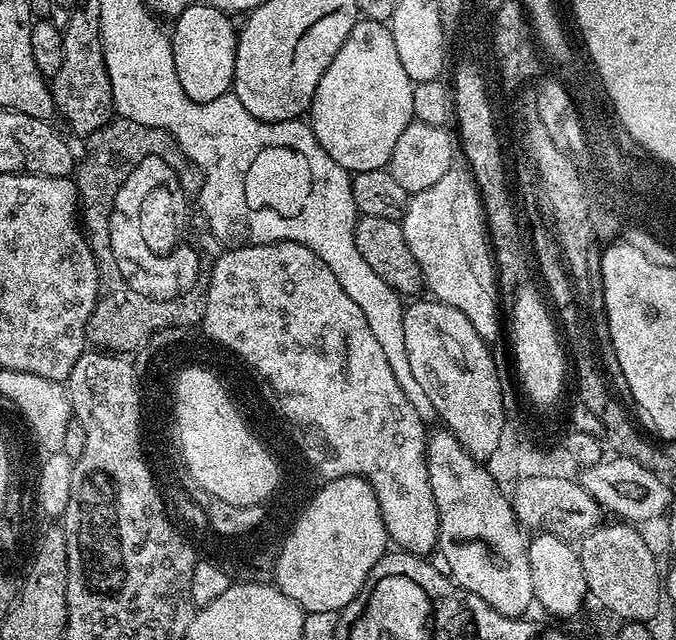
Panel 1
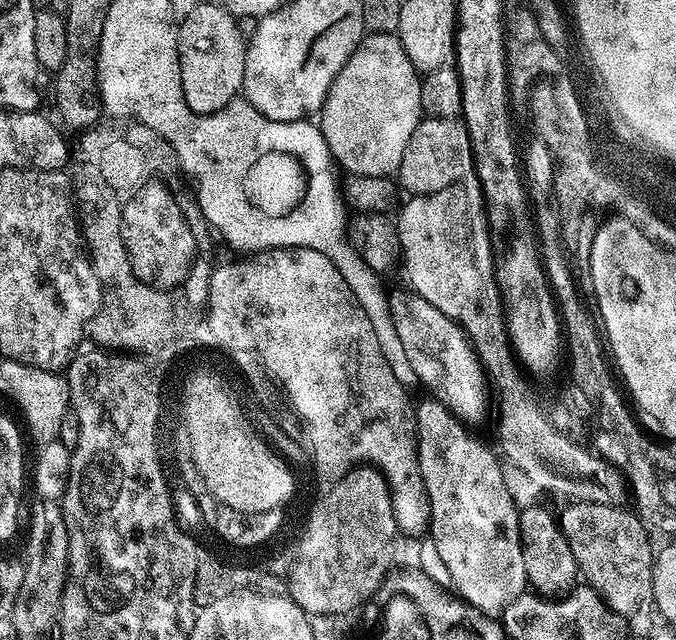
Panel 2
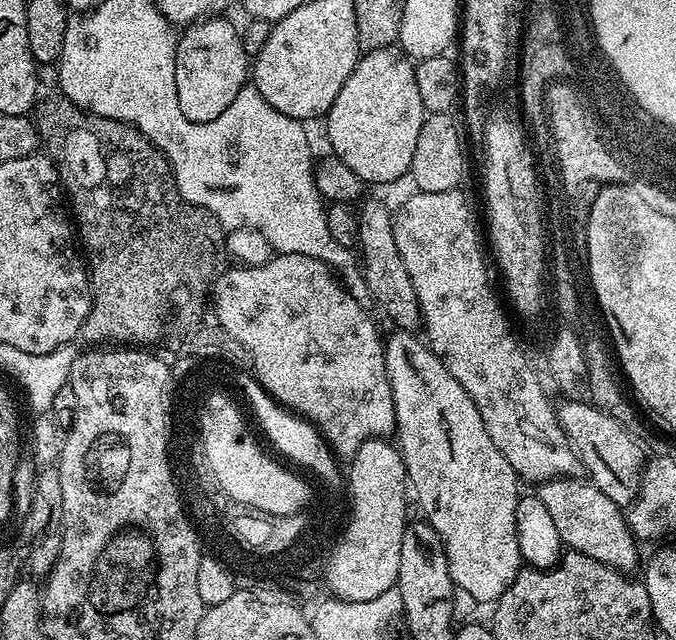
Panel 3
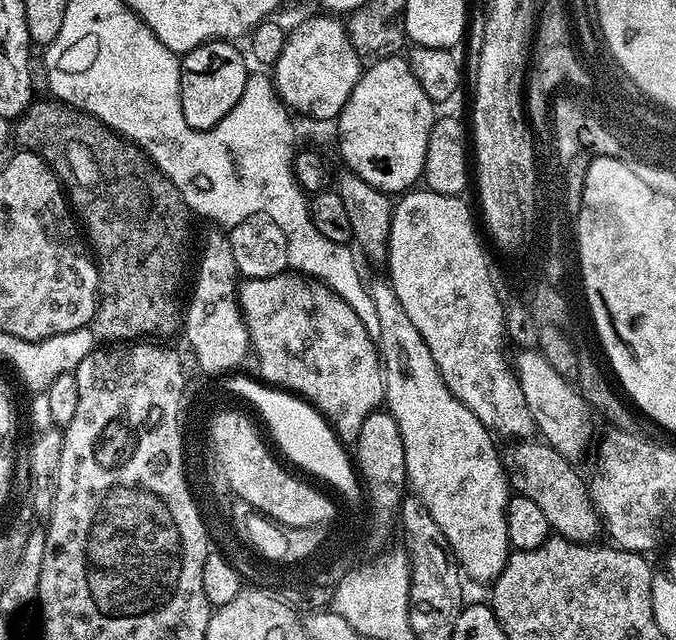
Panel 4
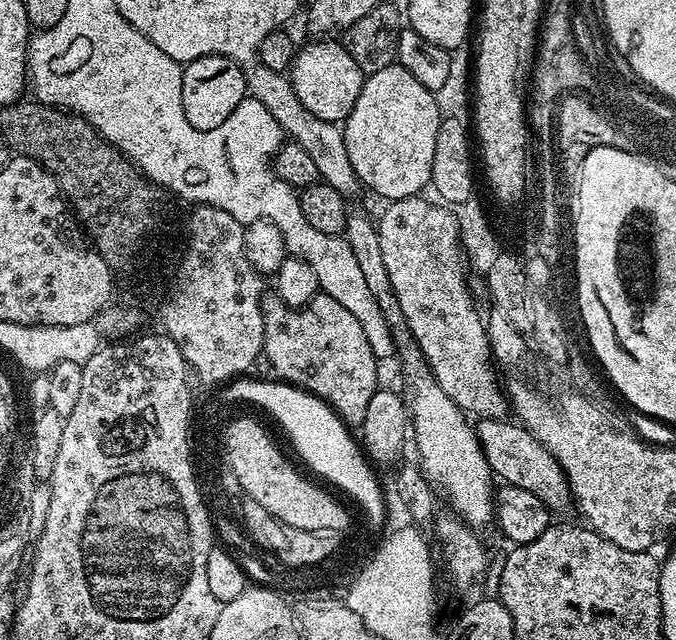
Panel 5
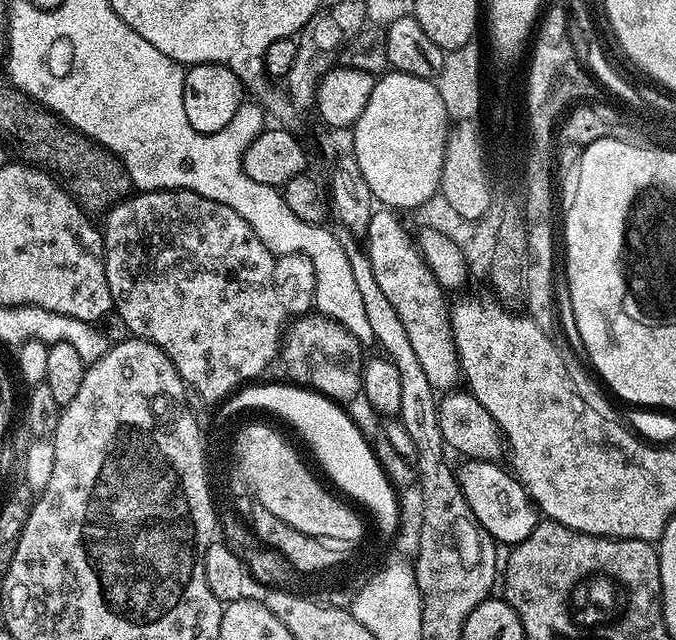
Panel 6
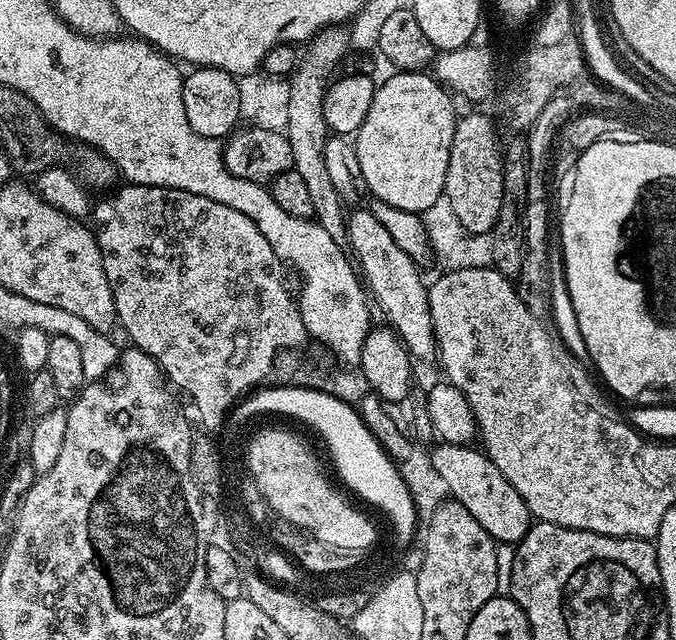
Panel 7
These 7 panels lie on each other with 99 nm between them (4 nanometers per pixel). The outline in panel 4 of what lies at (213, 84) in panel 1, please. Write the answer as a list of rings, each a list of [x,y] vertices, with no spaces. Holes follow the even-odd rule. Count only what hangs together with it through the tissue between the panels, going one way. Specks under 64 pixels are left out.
[[[207,40],[194,50],[183,53],[180,60],[180,97],[182,98],[182,114],[191,128],[204,132],[213,128],[242,98],[246,90],[246,78],[250,71],[244,65],[245,53],[236,49],[235,43],[226,40]]]

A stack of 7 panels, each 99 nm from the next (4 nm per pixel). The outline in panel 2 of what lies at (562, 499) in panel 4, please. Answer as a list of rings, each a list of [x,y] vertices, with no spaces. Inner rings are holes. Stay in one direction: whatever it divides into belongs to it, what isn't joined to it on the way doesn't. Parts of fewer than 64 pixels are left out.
[[[572,502],[558,512],[560,529],[570,542],[579,575],[595,589],[605,603],[627,621],[647,621],[654,612],[653,537],[635,511],[618,504]]]

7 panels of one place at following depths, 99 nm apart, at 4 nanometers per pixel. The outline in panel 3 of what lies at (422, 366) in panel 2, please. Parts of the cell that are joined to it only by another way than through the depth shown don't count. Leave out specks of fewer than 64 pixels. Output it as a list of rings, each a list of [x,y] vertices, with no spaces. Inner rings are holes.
[[[365,199],[358,208],[358,252],[362,257],[362,275],[371,299],[393,320],[400,330],[416,330],[421,327],[420,303],[414,294],[414,286],[408,277],[406,266],[398,254],[394,238],[394,216],[380,200]]]

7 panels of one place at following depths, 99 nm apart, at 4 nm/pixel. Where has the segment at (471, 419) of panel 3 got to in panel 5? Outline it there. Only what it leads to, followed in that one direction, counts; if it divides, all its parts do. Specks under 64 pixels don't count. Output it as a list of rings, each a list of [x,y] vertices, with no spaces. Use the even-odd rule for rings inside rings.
[[[349,211],[343,237],[350,250],[354,250],[354,258],[358,258],[358,267],[366,277],[366,286],[370,286],[370,294],[386,318],[388,328],[392,331],[396,356],[404,367],[402,395],[408,405],[410,432],[414,440],[416,436],[416,452],[420,455],[419,471],[432,488],[438,490],[440,496],[442,494],[448,499],[447,507],[455,515],[465,524],[477,530],[483,529],[483,524],[491,525],[494,520],[494,477],[480,445],[477,429],[472,424],[468,425],[469,417],[446,395],[446,390],[438,386],[422,350],[416,344],[414,334],[408,329],[402,306],[398,306],[398,298],[390,286],[390,274],[386,274],[386,262],[382,262],[382,242],[377,221],[373,217],[371,220],[364,212]]]

